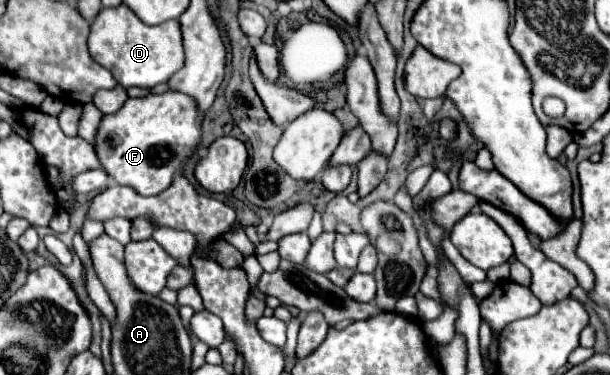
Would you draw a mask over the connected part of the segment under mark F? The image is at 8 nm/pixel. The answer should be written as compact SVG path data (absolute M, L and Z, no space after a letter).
M168 90L164 94L128 98L118 112L104 114L94 142L102 170L120 186L130 186L142 196L166 190L182 160L194 152L200 140L198 110L192 102L190 96Z

